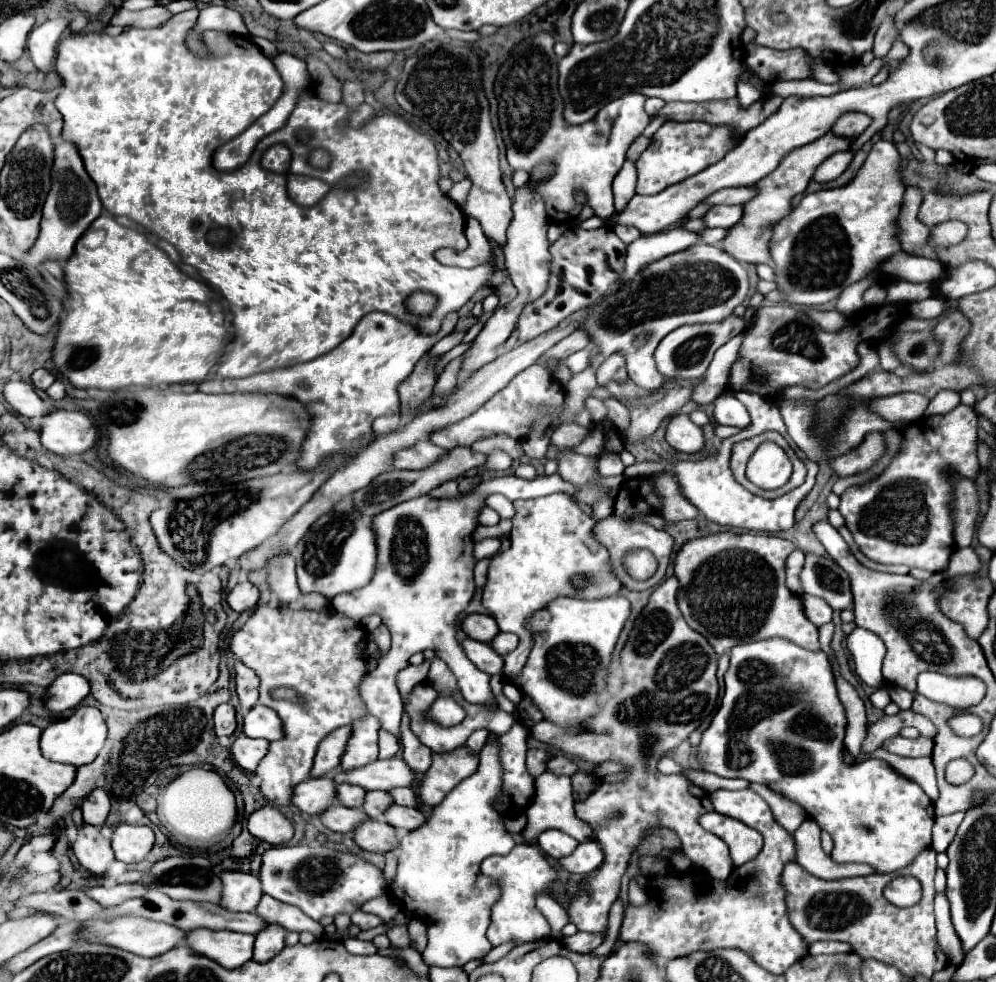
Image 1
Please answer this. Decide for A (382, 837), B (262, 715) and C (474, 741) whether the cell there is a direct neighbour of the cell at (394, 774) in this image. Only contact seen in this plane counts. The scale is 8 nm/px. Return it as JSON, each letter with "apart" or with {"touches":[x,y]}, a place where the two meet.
{"A":"apart","B":"apart","C":"apart"}

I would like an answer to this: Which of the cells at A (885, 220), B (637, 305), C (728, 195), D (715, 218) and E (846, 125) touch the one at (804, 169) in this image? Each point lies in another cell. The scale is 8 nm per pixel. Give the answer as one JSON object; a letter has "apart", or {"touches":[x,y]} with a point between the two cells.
{"A":{"touches":[770,234]},"B":{"touches":[730,255]},"C":{"touches":[751,198]},"D":{"touches":[740,219]},"E":{"touches":[839,134]}}

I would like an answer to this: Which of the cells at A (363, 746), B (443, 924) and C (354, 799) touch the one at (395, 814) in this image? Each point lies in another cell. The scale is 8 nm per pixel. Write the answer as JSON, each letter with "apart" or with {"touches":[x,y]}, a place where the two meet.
{"A":"apart","B":{"touches":[415,828]},"C":"apart"}

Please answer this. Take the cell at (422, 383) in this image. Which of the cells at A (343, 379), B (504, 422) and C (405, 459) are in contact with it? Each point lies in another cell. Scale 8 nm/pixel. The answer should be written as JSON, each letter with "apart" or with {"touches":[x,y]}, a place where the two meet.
{"A":{"touches":[406,377]},"B":"apart","C":"apart"}

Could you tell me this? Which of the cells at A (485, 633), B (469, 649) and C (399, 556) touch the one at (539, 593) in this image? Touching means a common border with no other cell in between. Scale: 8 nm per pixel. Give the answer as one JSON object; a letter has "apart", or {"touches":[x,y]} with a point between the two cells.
{"A":{"touches":[495,621]},"B":{"touches":[503,665]},"C":{"touches":[544,495]}}

